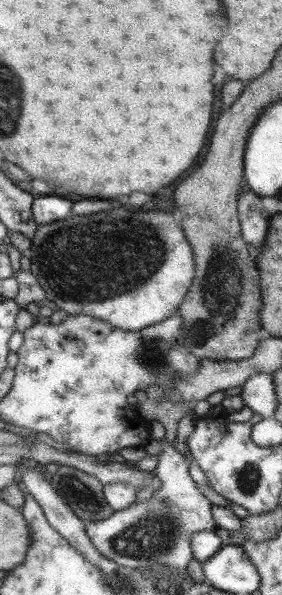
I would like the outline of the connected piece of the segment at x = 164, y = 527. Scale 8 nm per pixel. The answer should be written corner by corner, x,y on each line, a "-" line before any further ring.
173,444
163,446
158,456
158,463
154,472
161,479
163,485
149,496
148,502
133,502
129,507
121,511
114,511
107,519
101,521
85,522
85,534
89,535
95,549
103,557
122,565
136,569
147,569
155,565
168,565
185,569
189,561
193,559
190,538
197,531
209,531
216,529
214,517
211,511
212,503
198,490
196,483
189,475
188,462
182,453
177,451

